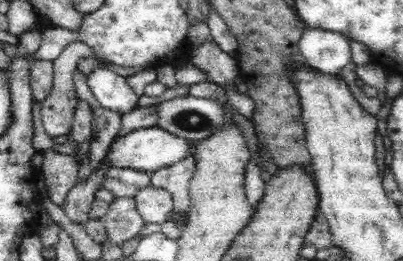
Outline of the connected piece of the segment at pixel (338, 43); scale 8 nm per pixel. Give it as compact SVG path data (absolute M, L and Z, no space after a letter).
M305 28L298 46L306 65L323 73L339 73L351 61L350 39L334 31Z

